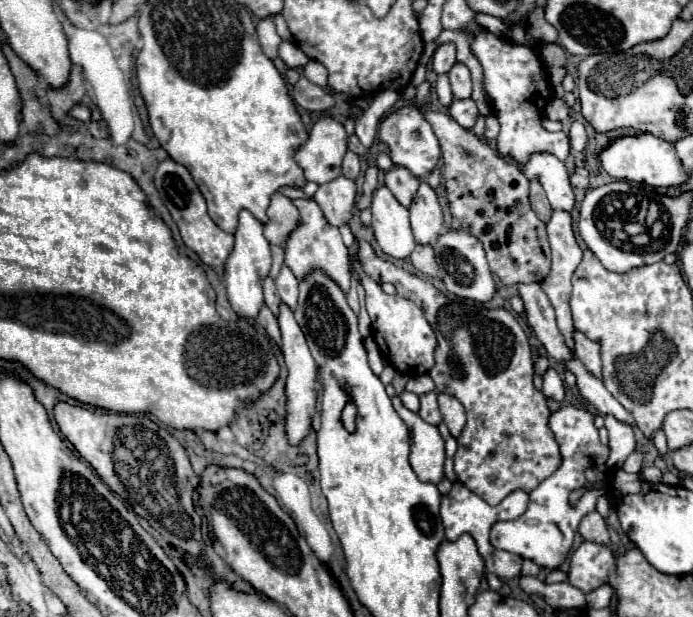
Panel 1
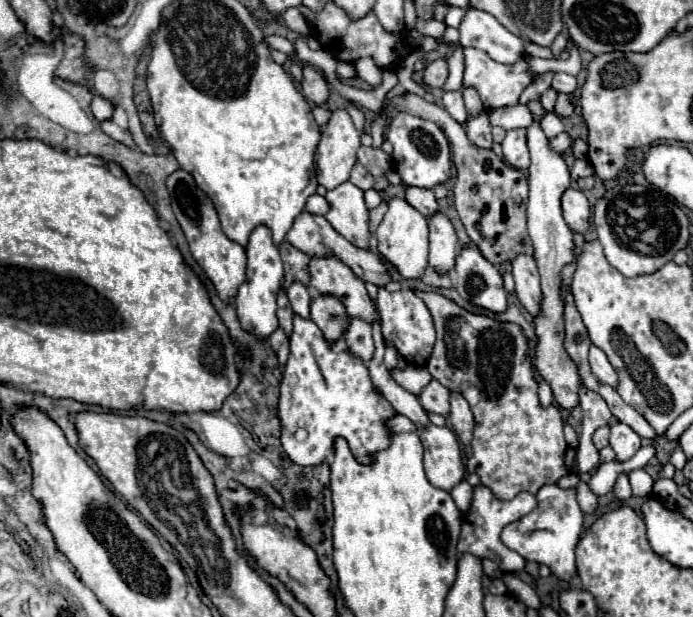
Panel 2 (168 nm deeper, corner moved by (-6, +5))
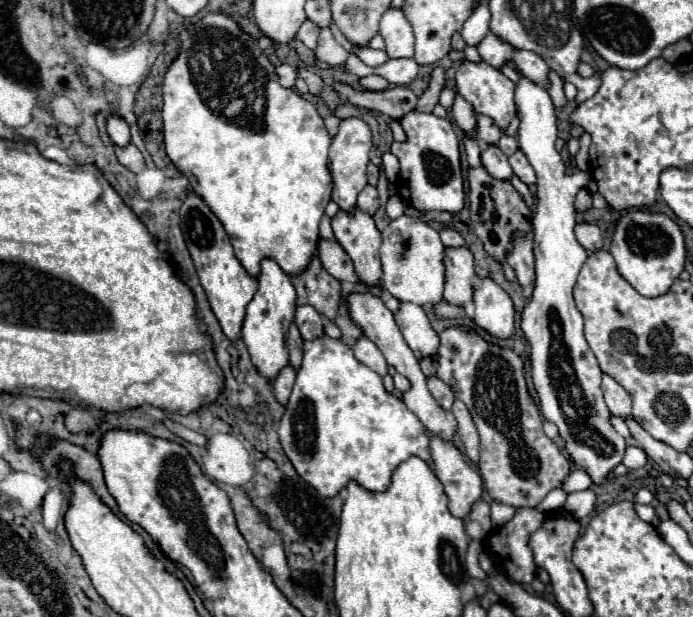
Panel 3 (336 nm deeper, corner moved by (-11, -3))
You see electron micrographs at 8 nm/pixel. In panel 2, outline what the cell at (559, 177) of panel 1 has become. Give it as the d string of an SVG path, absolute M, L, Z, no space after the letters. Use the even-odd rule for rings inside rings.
M568 187L562 195L562 211L564 219L570 225L570 229L584 233L588 229L588 219L590 219L590 205L588 199L580 189Z

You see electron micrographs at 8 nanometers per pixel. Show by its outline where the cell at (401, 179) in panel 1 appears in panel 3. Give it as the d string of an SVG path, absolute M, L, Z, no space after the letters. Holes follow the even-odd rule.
M445 227L445 229L443 229L443 231L439 231L439 233L441 233L441 241L443 241L443 245L445 245L445 247L467 247L465 239L463 239L457 231L453 231L453 229Z

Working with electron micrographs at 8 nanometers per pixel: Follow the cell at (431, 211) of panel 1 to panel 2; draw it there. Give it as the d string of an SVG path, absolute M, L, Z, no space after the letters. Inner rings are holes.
M442 209L428 219L428 229L430 229L430 265L438 273L454 269L454 259L458 255L460 243L450 219Z

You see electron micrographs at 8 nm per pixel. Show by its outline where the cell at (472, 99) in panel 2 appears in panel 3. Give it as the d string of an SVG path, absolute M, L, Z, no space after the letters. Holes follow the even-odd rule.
M477 115L477 125L479 125L479 141L481 145L497 145L503 131L499 127L495 127L495 123L491 123L489 117L485 115Z

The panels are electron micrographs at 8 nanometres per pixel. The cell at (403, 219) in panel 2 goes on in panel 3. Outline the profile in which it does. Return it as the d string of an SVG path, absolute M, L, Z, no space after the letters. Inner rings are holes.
M401 215L393 219L383 231L383 245L379 249L383 263L383 289L387 289L401 303L417 303L423 309L433 309L443 299L445 245L439 239L439 231L419 219Z

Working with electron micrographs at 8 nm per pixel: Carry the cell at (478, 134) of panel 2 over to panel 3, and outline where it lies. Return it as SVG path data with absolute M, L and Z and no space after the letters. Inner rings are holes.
M489 145L483 153L481 153L481 161L483 161L483 167L485 171L495 177L495 179L503 179L503 181L509 181L513 177L513 169L507 161L507 157L503 155L503 151L499 147L493 147Z

